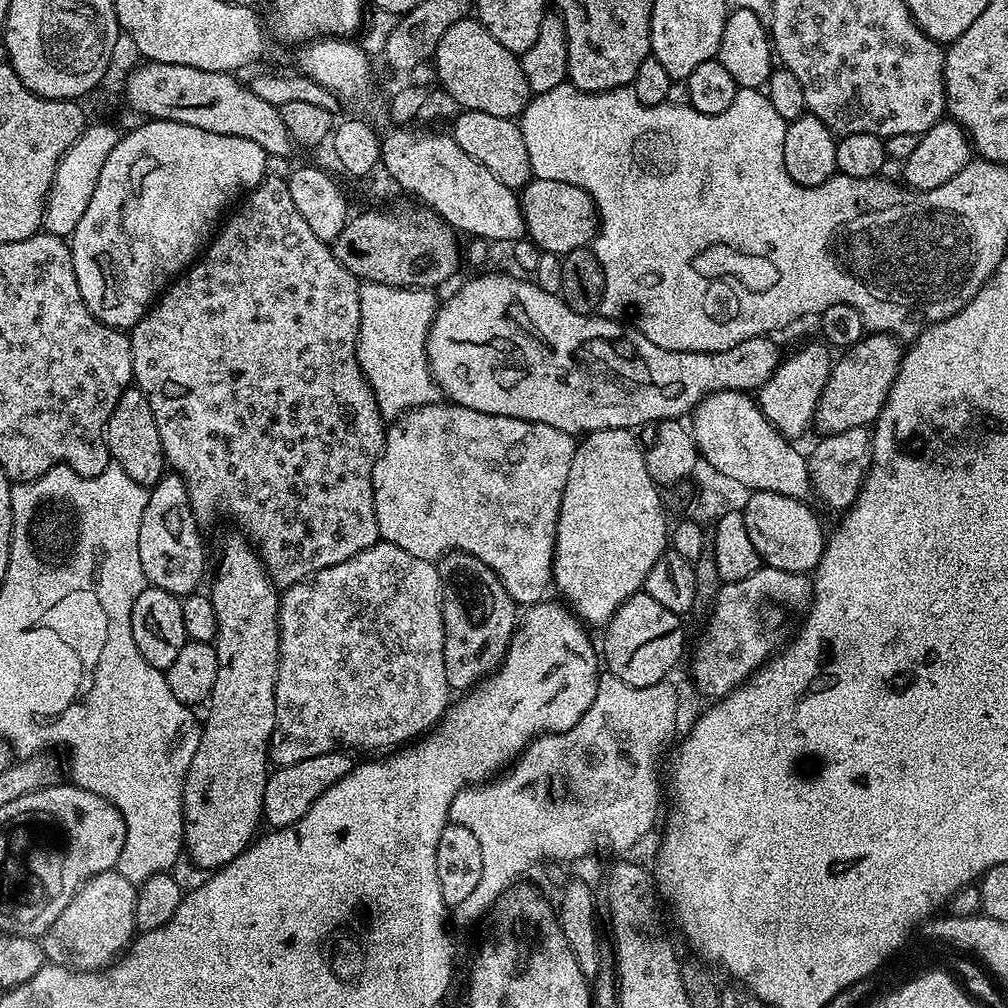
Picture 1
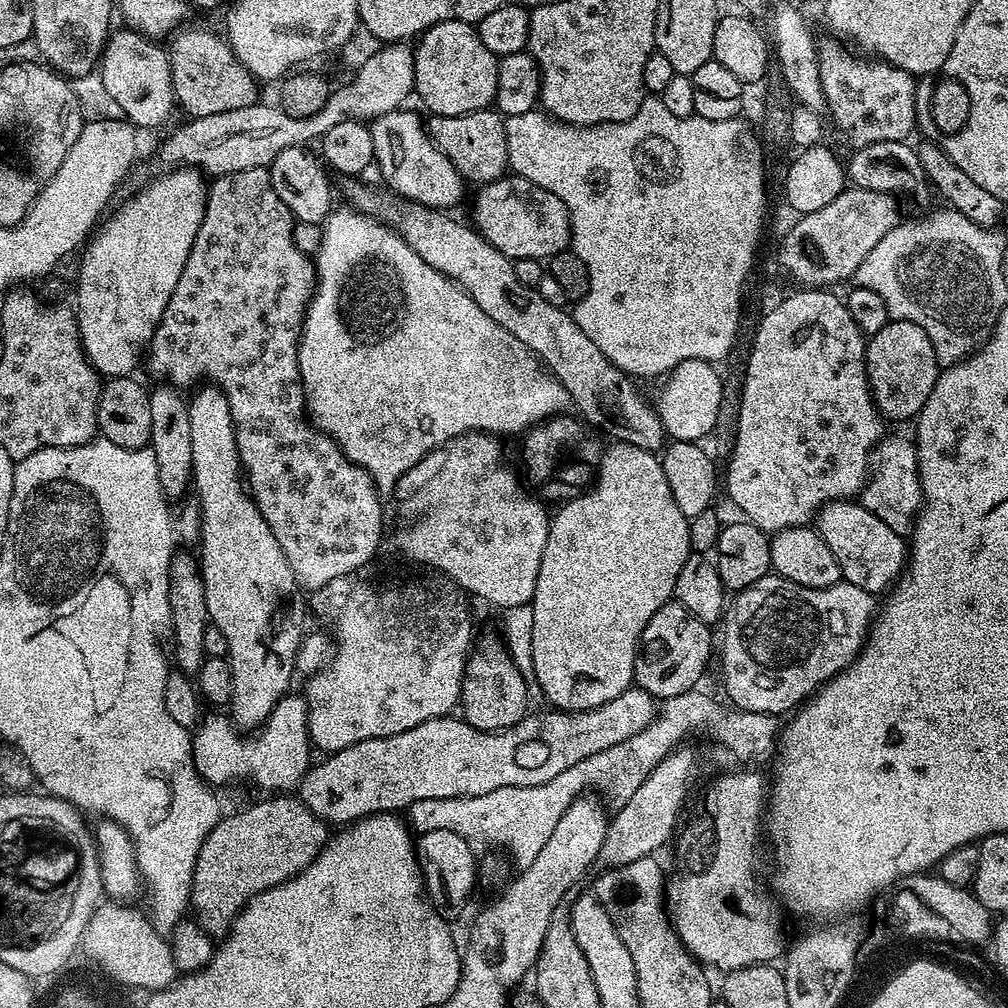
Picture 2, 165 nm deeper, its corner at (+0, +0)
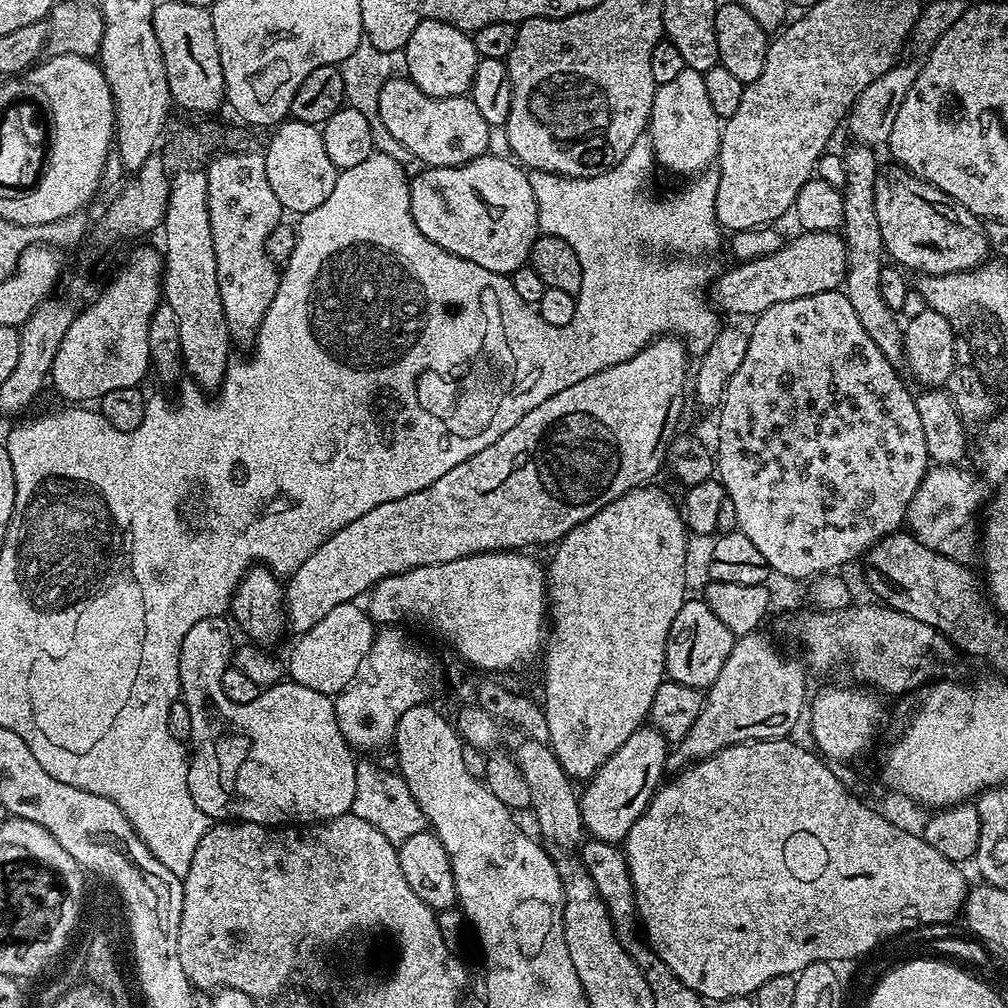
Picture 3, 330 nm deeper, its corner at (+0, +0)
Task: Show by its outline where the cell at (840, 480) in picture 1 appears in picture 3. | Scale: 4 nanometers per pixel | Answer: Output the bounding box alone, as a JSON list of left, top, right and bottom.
[906,464,990,566]

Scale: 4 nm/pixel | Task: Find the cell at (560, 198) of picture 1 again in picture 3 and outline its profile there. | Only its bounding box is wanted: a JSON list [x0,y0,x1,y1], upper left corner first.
[410,154,542,274]

